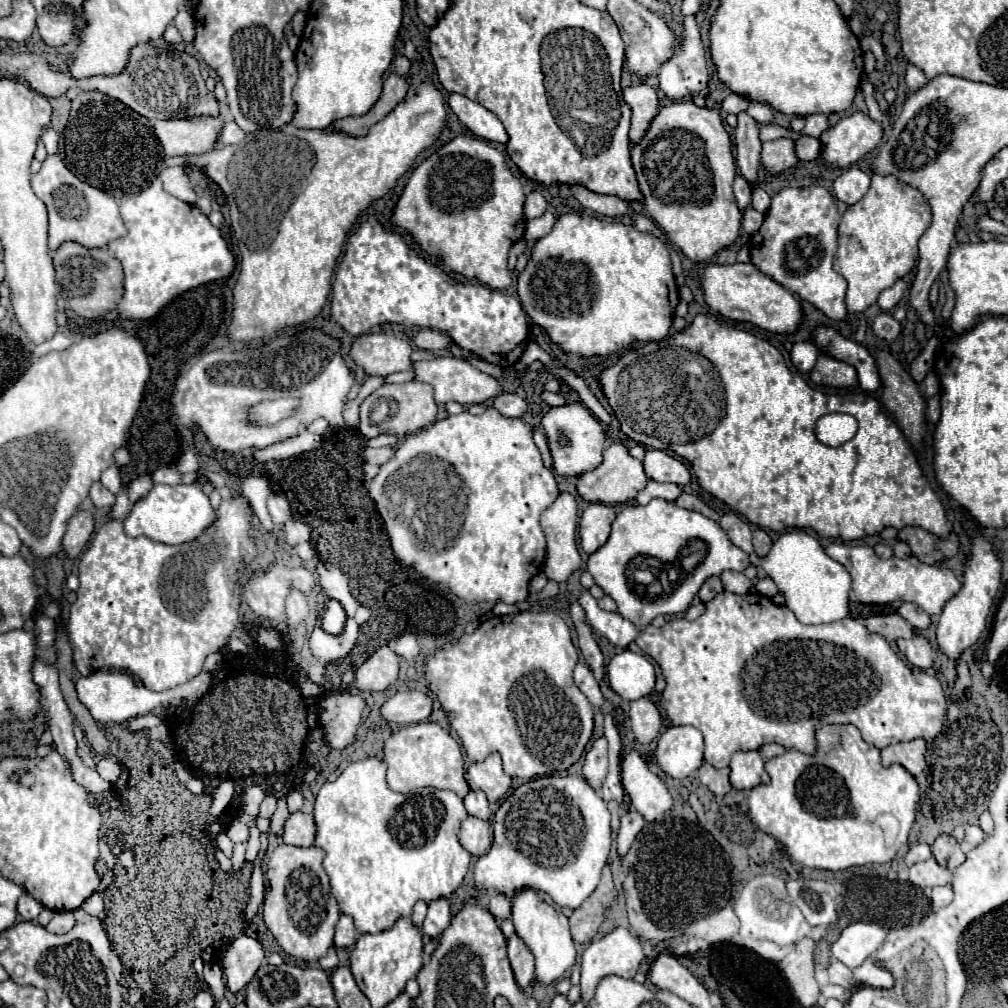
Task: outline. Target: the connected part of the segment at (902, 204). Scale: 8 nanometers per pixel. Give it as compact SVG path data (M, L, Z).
M872 174L868 194L842 214L838 228L838 250L834 256L834 270L848 282L846 310L864 312L878 300L884 288L906 276L918 258L918 238L928 228L930 214L924 198L908 186L900 186L896 178L880 178Z

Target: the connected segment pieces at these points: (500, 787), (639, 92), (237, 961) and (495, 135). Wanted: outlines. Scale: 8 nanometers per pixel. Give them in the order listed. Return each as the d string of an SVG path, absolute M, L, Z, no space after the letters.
M498 752L490 754L482 762L474 762L466 770L466 780L472 790L476 790L476 788L484 790L492 804L502 800L512 786L510 776L504 774L504 770L502 770L502 760L500 760Z
M636 84L632 88L624 88L624 102L630 106L632 110L632 128L630 128L630 144L638 144L650 122L654 120L654 116L658 114L660 110L660 104L658 104L658 96L656 96L656 90L648 84Z
M240 936L228 944L220 956L220 966L230 992L242 990L256 974L264 960L264 950L256 938Z
M450 94L448 98L450 110L460 118L462 124L466 124L476 136L490 140L490 142L508 142L508 134L504 130L504 124L498 120L498 116L490 110L486 110L482 104L462 96L462 94Z

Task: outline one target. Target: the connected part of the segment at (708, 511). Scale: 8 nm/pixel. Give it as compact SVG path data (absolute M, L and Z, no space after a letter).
M680 494L678 500L676 500L676 504L680 508L686 508L686 510L696 510L696 512L700 512L700 514L712 518L712 520L720 520L720 514L718 512L714 512L710 506L706 506L700 498L696 498L692 494Z

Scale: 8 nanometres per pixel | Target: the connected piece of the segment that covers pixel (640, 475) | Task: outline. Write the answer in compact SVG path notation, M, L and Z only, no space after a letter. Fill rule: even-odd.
M620 442L610 444L604 450L604 462L578 478L578 494L588 502L602 502L602 504L622 504L634 500L636 494L646 486L648 478L644 474L644 466L640 460L632 458L628 448Z

